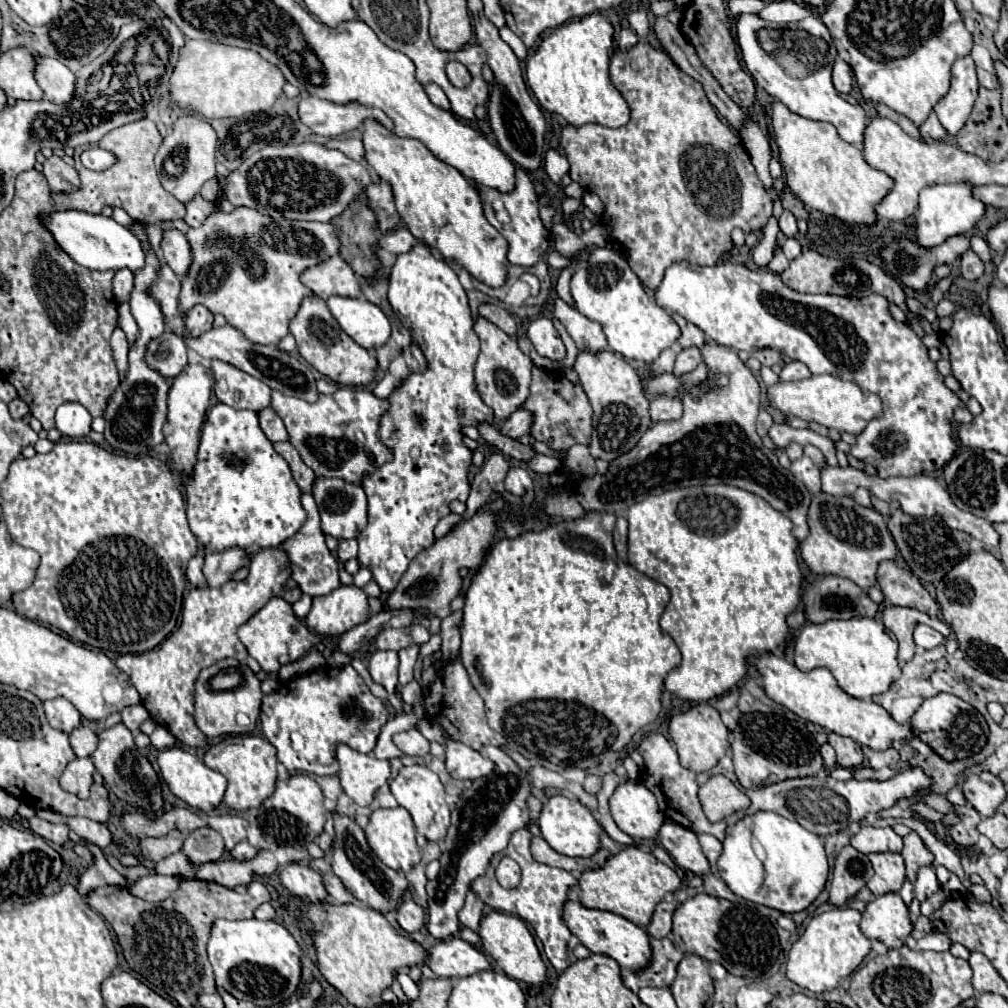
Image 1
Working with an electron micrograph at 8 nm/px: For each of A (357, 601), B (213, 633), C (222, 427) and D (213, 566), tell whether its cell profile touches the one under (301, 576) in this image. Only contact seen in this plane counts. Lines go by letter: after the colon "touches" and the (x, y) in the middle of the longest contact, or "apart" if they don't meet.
A: touches (327, 593)
B: touches (289, 561)
C: touches (305, 521)
D: apart

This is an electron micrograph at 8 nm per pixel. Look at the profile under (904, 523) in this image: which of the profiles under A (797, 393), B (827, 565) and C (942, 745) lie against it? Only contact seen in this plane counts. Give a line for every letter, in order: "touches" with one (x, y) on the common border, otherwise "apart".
A: apart
B: touches (892, 538)
C: apart

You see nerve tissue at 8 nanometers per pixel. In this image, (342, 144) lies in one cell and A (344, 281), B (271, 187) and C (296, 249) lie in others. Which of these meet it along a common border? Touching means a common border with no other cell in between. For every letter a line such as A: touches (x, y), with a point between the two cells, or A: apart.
A: apart
B: touches (343, 153)
C: apart

